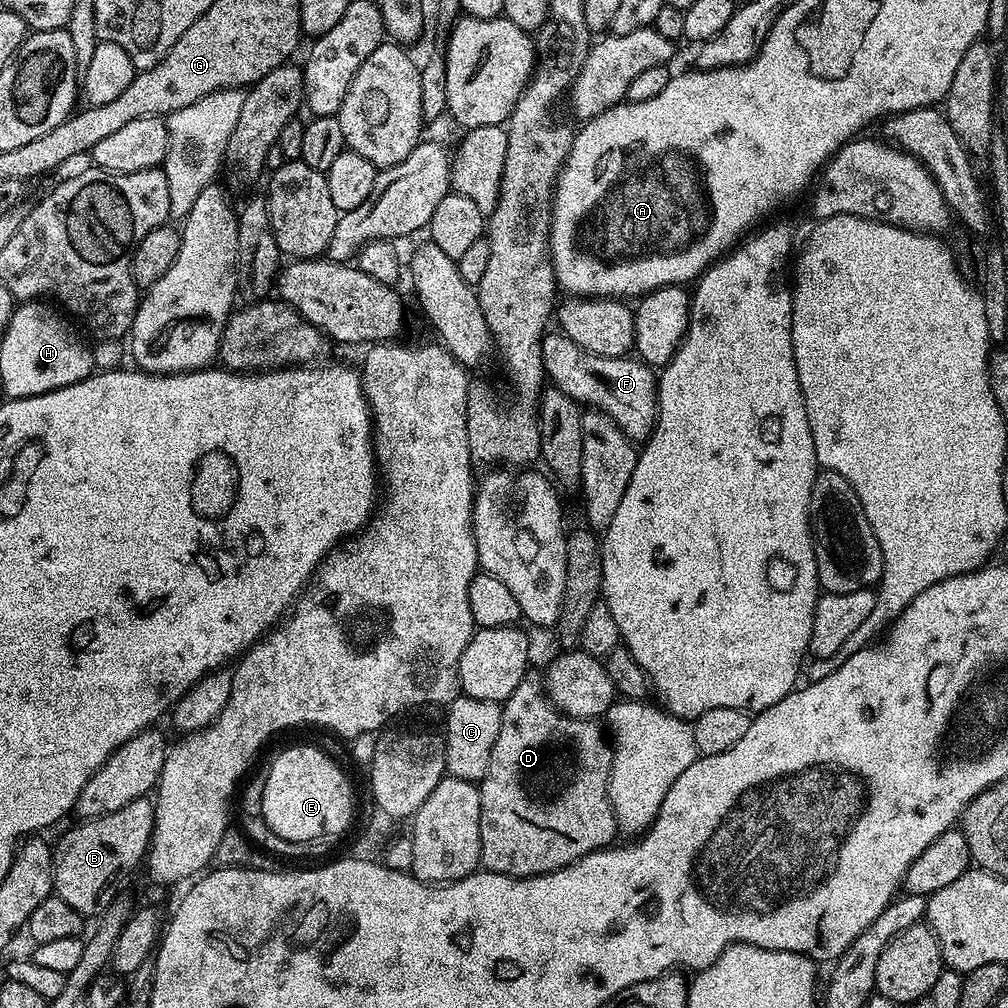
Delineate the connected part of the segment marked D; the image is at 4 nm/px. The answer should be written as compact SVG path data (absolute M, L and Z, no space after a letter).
M525 675L522 682L510 694L510 698L502 704L502 726L498 726L498 742L494 742L494 750L490 750L490 766L484 779L479 781L480 790L480 862L489 872L501 872L507 876L545 876L548 872L557 872L559 868L570 866L575 860L589 856L609 847L618 836L616 815L612 803L608 800L608 771L612 769L612 745L603 727L599 728L596 720L580 720L576 716L565 716L553 706L545 692L539 675Z

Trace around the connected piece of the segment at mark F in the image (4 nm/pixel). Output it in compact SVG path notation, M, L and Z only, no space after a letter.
M548 330L541 338L541 354L546 377L562 394L574 398L576 403L589 409L604 412L628 435L633 442L647 440L656 425L656 381L657 373L639 358L606 358L598 354L590 354L578 346L570 337L559 330Z

